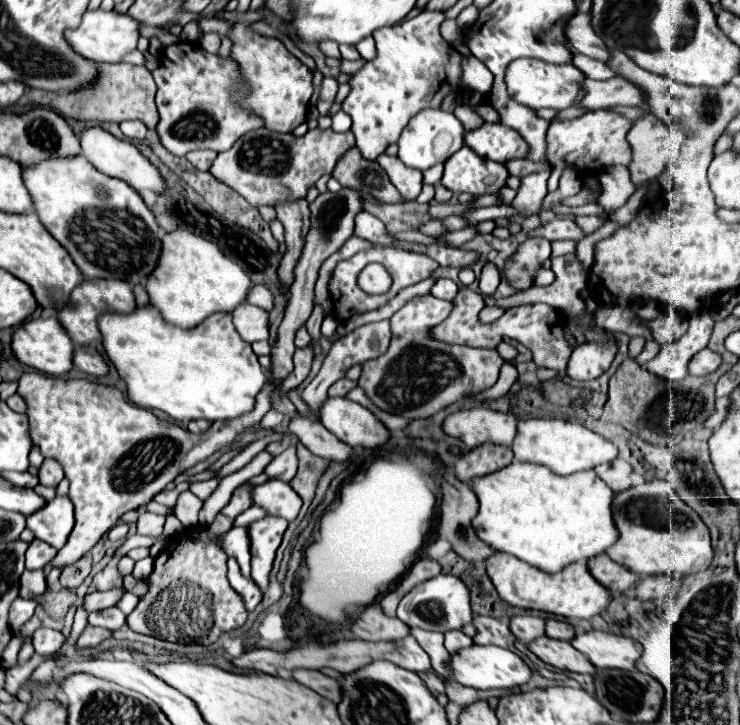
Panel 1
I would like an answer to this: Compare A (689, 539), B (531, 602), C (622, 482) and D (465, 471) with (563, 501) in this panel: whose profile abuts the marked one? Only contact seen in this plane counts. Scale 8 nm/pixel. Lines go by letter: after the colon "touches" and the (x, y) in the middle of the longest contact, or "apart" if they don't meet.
A: touches (614, 523)
B: touches (536, 566)
C: touches (603, 481)
D: touches (490, 473)

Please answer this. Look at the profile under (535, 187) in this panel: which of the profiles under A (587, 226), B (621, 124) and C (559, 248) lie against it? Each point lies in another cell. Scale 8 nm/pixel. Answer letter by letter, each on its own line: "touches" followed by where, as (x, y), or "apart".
A: apart
B: touches (546, 181)
C: apart

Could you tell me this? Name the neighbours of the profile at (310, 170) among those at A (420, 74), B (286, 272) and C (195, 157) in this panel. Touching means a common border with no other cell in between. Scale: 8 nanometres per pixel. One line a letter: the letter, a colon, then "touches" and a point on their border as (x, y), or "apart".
A: touches (354, 136)
B: touches (289, 201)
C: touches (212, 162)

